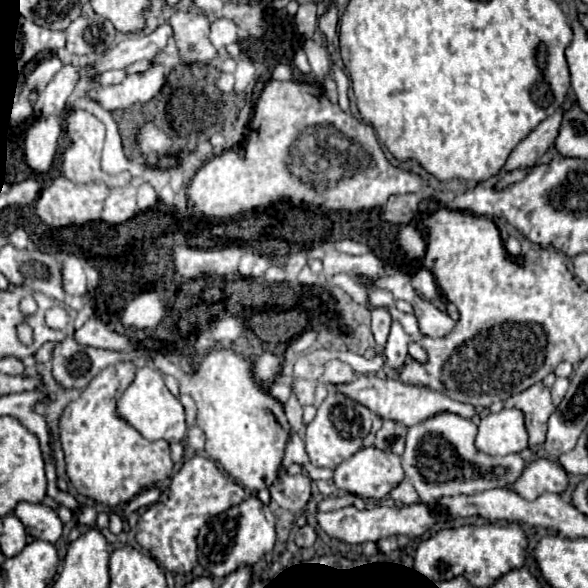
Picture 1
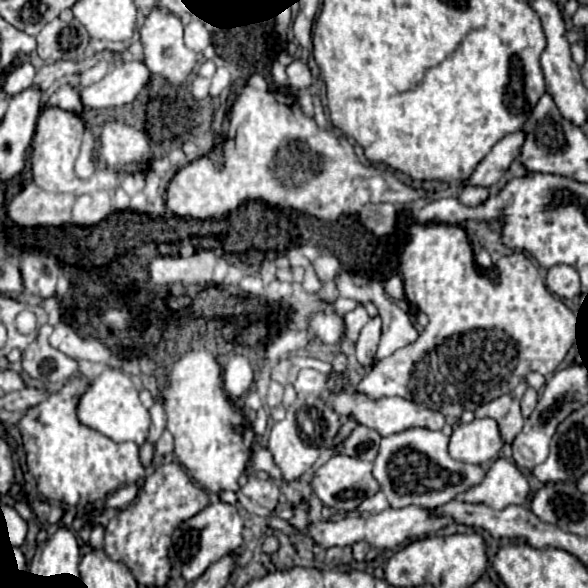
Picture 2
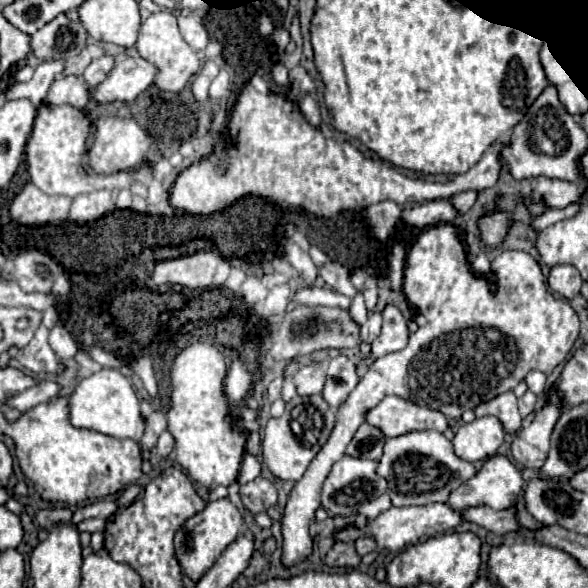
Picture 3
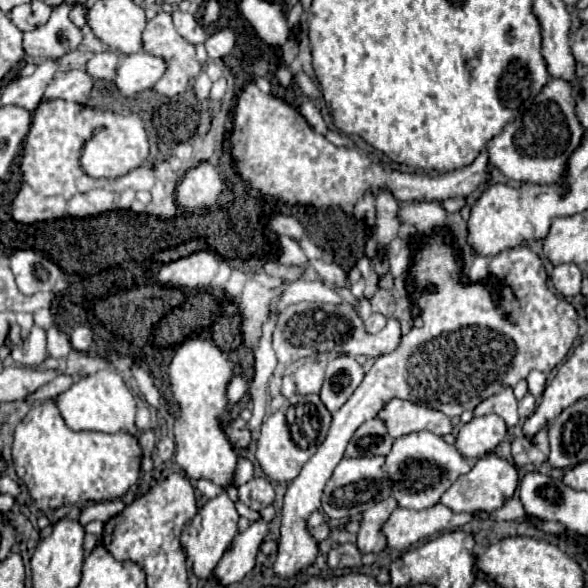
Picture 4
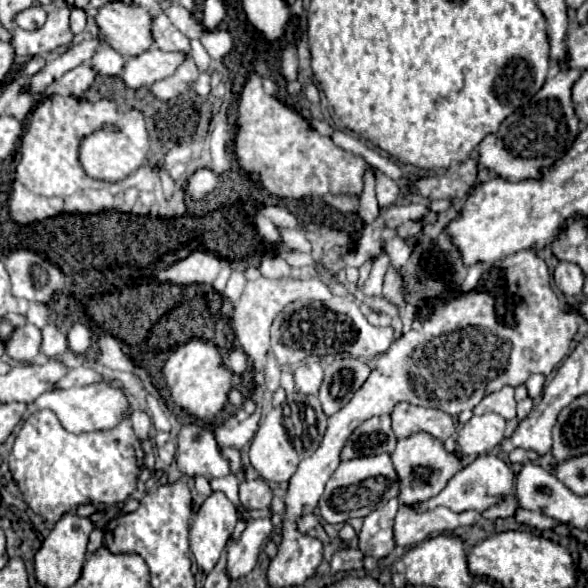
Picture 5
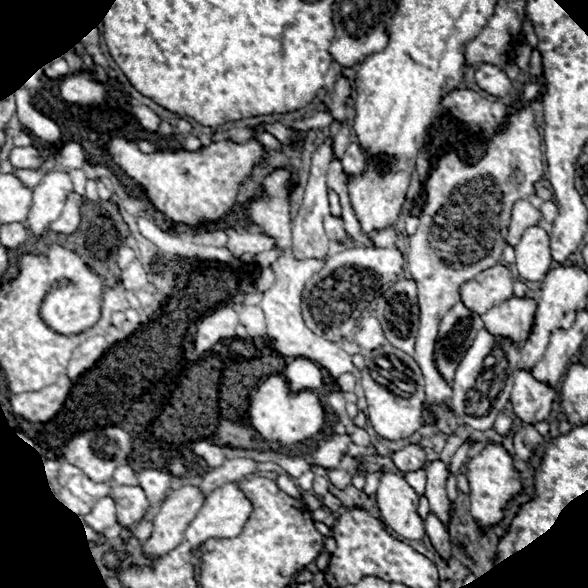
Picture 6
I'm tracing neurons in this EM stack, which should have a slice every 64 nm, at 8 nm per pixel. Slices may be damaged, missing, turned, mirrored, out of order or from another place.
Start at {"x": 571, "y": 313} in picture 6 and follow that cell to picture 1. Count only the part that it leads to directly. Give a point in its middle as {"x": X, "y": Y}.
{"x": 541, "y": 477}

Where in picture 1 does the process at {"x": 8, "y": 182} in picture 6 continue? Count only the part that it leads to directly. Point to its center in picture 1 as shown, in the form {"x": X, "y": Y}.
{"x": 118, "y": 0}

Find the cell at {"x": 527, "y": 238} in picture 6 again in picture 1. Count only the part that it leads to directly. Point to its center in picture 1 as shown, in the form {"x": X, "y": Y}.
{"x": 505, "y": 433}

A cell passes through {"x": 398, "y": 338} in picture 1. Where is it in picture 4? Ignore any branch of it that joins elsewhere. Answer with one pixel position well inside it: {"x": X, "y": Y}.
{"x": 374, "y": 325}

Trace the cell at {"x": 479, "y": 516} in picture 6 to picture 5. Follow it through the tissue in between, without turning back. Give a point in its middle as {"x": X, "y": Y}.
{"x": 463, "y": 353}

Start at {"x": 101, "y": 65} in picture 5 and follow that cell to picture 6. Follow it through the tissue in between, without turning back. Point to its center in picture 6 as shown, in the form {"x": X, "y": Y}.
{"x": 12, "y": 235}

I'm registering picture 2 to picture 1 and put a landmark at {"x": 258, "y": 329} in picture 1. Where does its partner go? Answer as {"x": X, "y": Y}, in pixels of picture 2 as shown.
{"x": 229, "y": 335}

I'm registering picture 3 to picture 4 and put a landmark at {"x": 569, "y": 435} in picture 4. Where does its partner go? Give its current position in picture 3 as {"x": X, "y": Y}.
{"x": 569, "y": 435}

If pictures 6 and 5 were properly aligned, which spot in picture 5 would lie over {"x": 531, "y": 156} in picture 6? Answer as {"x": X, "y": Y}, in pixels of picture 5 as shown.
{"x": 548, "y": 359}

